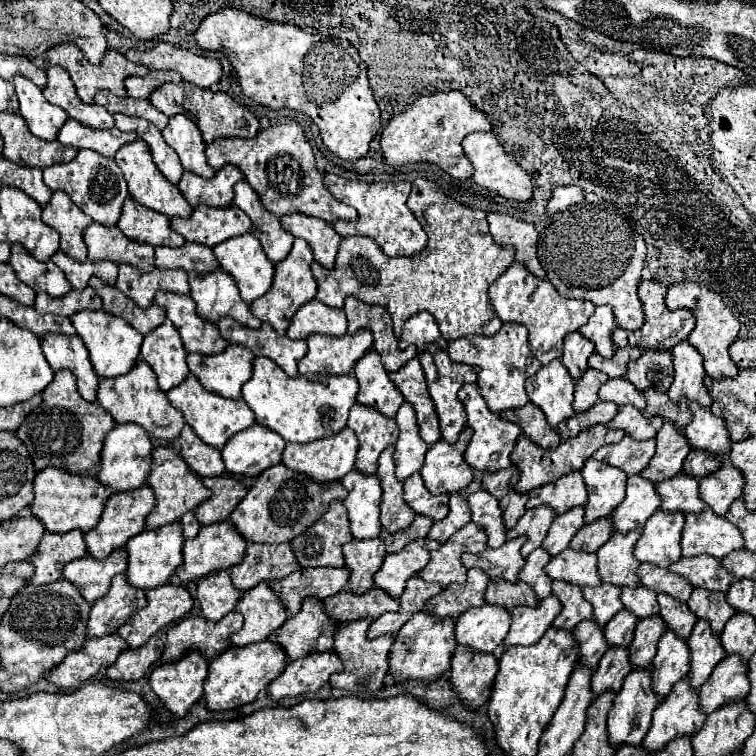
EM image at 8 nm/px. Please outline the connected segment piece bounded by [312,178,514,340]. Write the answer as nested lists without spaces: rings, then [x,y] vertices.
[[[418,178],[412,184],[408,208],[428,234],[428,244],[422,252],[400,260],[388,258],[368,236],[348,236],[340,244],[334,270],[324,270],[318,262],[312,262],[312,276],[318,282],[316,298],[330,308],[342,308],[346,296],[384,306],[394,322],[396,338],[400,338],[404,322],[422,310],[434,316],[446,340],[472,334],[494,336],[502,328],[502,320],[490,304],[488,286],[514,262],[514,248],[498,246],[492,240],[482,210],[462,206],[426,178]]]

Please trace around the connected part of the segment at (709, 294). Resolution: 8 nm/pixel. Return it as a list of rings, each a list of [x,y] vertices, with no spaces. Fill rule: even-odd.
[[[684,282],[684,284],[672,284],[668,288],[666,294],[666,306],[670,310],[678,310],[678,308],[688,308],[694,318],[696,318],[696,326],[688,336],[688,342],[704,356],[704,368],[706,374],[714,380],[724,380],[724,378],[736,378],[738,376],[738,366],[730,360],[728,356],[728,348],[732,344],[732,340],[736,340],[738,330],[740,330],[740,322],[732,316],[732,310],[724,304],[724,300],[720,298],[720,294],[712,292],[710,288],[702,286],[702,284],[694,284],[694,282]]]

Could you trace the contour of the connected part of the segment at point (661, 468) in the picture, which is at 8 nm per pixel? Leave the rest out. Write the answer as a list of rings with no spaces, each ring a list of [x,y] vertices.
[[[664,422],[660,432],[656,434],[656,454],[642,470],[642,476],[646,480],[652,480],[654,484],[676,476],[676,472],[682,470],[682,462],[688,452],[690,444],[684,440],[682,432],[678,432],[672,422]]]

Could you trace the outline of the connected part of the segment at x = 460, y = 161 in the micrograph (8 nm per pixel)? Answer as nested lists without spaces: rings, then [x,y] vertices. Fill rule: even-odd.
[[[458,90],[438,92],[418,98],[406,112],[394,116],[382,130],[380,146],[386,164],[402,166],[412,162],[438,164],[448,176],[456,180],[468,180],[472,176],[472,164],[464,156],[462,140],[472,132],[492,130],[490,120]]]

